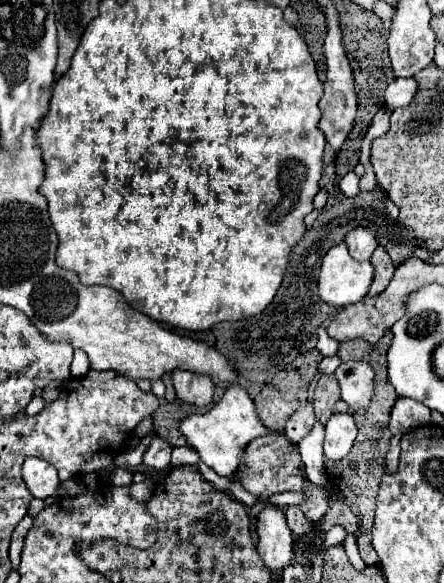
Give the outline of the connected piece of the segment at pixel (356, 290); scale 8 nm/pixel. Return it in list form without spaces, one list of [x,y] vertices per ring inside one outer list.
[[[344,242],[326,252],[318,278],[318,296],[322,302],[336,308],[354,304],[366,296],[370,284],[372,264],[354,260]]]

